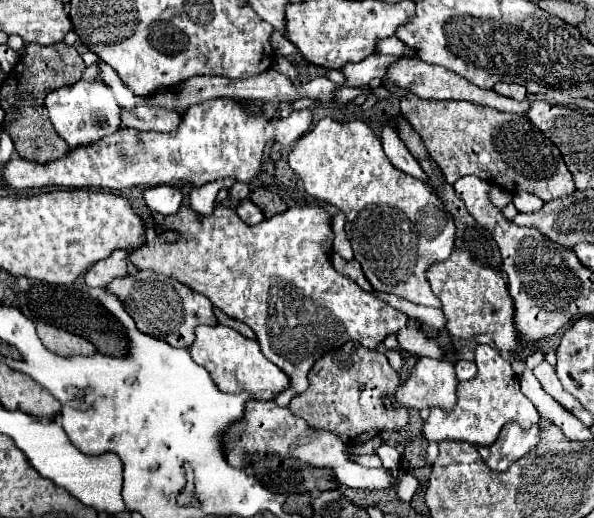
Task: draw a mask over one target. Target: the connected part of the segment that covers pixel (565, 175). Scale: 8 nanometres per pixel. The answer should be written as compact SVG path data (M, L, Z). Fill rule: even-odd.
M405 94L401 98L401 112L419 132L427 152L449 184L459 176L475 174L503 186L511 194L517 194L517 190L533 192L543 202L565 198L575 192L573 176L557 146L523 114L499 112L459 100L423 100L415 94Z

